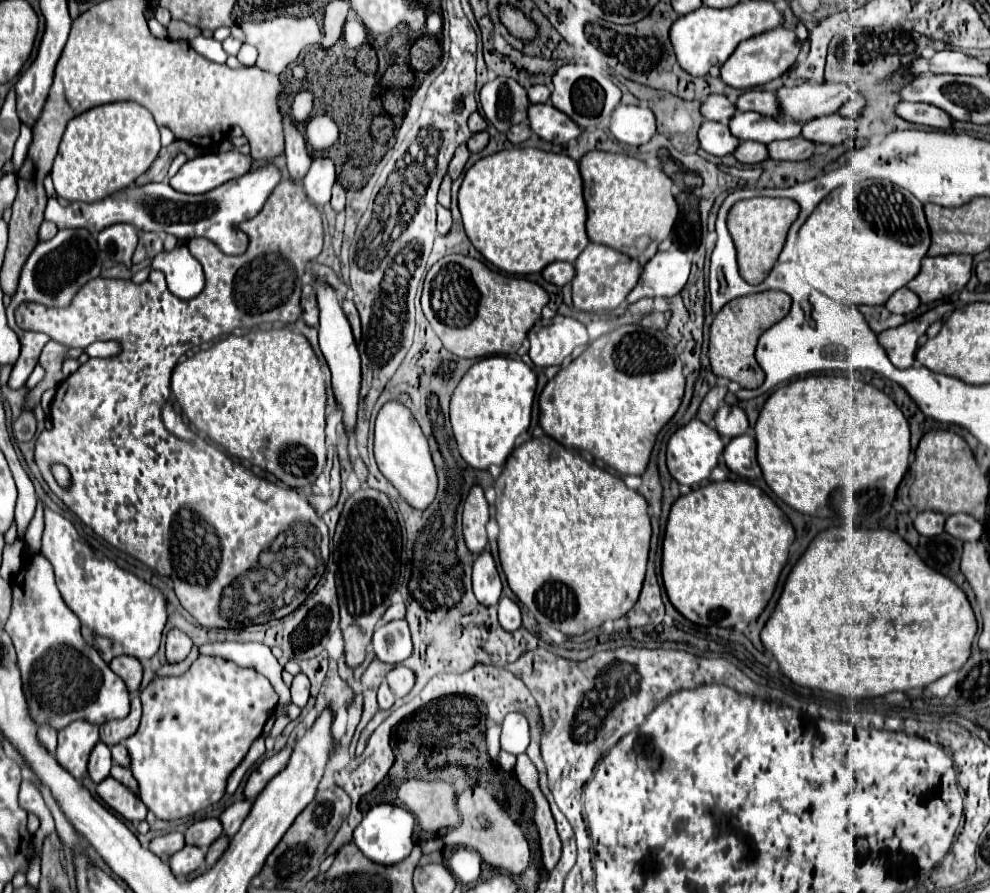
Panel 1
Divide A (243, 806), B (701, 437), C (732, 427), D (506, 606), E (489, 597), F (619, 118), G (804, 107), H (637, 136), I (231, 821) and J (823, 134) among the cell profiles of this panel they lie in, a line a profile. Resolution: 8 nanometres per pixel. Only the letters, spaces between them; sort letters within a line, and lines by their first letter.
A I
B
C
D
E
F H
G
J

